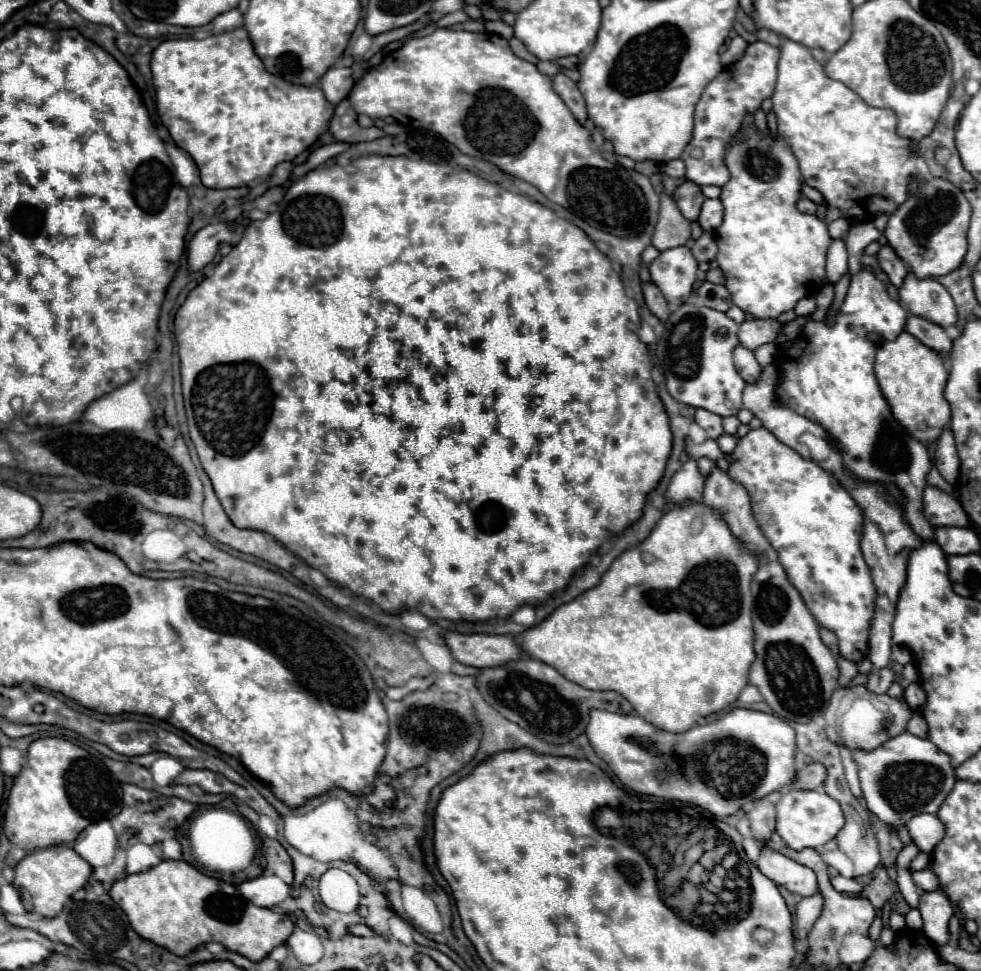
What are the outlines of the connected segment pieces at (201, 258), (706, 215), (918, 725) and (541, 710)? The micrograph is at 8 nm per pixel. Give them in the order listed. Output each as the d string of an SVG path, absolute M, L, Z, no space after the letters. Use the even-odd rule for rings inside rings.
M223 220L201 228L189 242L189 268L201 270L203 266L207 266L217 254L217 244L229 242L231 236L233 236L233 228L229 222Z
M705 200L699 214L699 224L703 232L715 232L723 222L723 204L719 200Z
M915 712L913 718L909 720L907 724L907 732L911 734L917 734L919 738L925 738L927 736L927 726L925 726L925 718L921 718L921 713Z
M529 656L505 666L479 670L477 688L499 714L549 744L565 744L581 736L589 722L589 710L593 708L617 714L633 712L631 704L617 692L595 692L581 688L579 684L561 676L553 666L537 662Z

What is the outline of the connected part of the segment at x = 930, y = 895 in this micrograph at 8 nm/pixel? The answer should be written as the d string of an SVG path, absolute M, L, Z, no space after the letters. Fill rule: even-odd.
M941 890L923 892L919 912L923 916L923 934L935 944L947 944L949 942L947 924L949 918L953 916L953 906L949 898Z

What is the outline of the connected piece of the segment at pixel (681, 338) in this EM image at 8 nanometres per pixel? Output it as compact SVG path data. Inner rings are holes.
M683 304L665 322L661 342L657 342L657 358L663 366L669 394L687 406L705 408L719 416L731 416L741 410L741 392L745 380L733 366L733 350L739 346L739 324L727 314L705 308Z

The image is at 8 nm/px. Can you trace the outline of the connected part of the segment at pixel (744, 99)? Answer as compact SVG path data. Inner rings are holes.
M753 42L747 46L745 56L729 66L725 66L705 88L701 100L695 108L695 128L693 138L687 144L687 148L681 154L681 160L687 166L685 178L703 186L725 186L731 178L731 172L725 164L725 152L729 148L729 142L741 128L747 114L755 114L765 98L773 96L775 80L777 80L777 62L779 62L781 50L777 46L771 46L767 42ZM699 148L701 154L693 156L693 150Z

